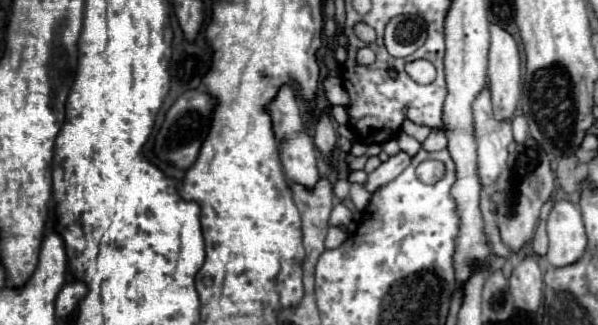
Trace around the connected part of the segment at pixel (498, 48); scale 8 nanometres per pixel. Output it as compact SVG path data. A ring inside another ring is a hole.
M491 25L489 47L489 91L493 99L495 119L513 117L521 97L521 59L513 35L501 25Z

